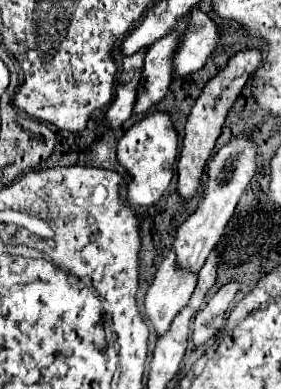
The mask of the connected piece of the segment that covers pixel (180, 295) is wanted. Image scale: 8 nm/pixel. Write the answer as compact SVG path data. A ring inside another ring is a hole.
M169 251L145 295L145 317L153 325L157 337L167 333L173 317L187 305L193 289L195 273L179 271L173 251Z

